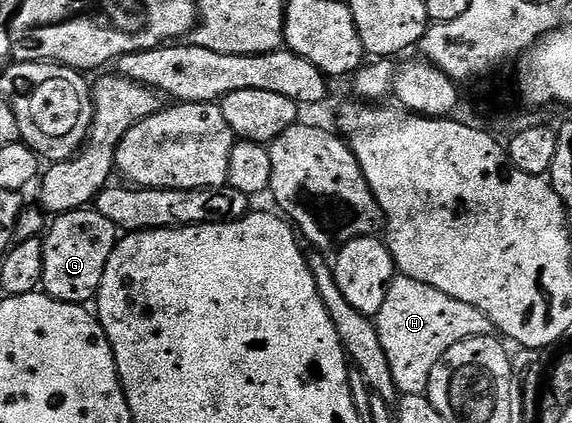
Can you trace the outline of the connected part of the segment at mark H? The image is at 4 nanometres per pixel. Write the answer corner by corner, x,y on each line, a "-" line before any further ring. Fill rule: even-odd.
401,276
392,280
388,296
384,296
384,304
376,316
376,325
380,344
384,344
384,356
388,356
388,368
392,368
392,380
399,395
426,394
432,368
440,364
440,356
444,356
444,352
448,352
452,344
460,344
469,338
485,338
492,330
488,316
484,316
480,308
472,308
472,304
464,304
464,300
447,296
445,292
440,292
440,288
432,288
432,284
420,284
420,280

